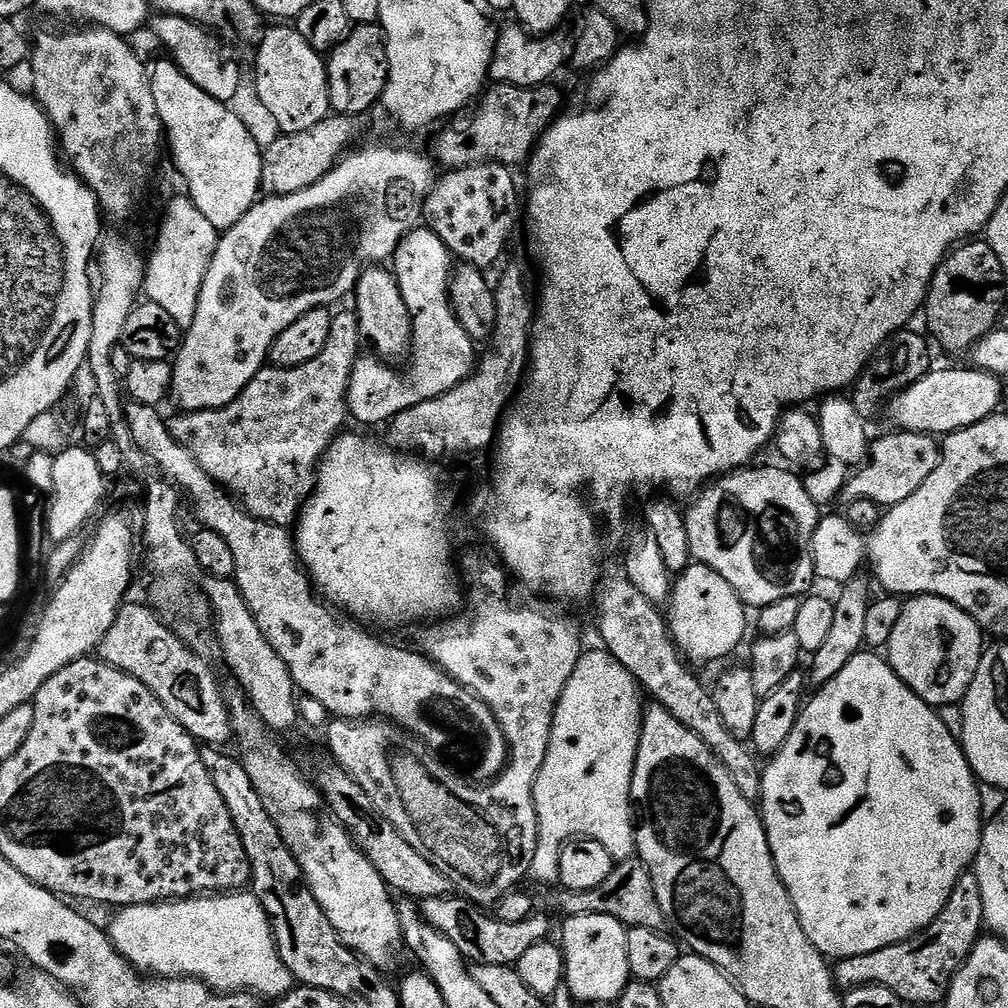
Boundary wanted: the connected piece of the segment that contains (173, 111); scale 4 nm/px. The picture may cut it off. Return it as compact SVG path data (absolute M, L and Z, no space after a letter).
M167 63L153 67L150 72L154 106L158 106L167 147L172 147L172 160L188 183L186 195L214 222L216 229L227 230L249 212L261 195L261 145L256 145L243 118L231 112L225 101L216 100L199 88L175 63Z

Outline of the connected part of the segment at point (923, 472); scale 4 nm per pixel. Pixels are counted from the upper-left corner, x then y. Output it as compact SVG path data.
M892 432L889 436L880 436L871 441L867 459L860 467L857 467L845 479L842 496L845 501L851 502L857 499L869 499L883 506L885 509L892 508L898 502L906 502L930 474L940 461L942 444L937 437L929 436L926 432Z

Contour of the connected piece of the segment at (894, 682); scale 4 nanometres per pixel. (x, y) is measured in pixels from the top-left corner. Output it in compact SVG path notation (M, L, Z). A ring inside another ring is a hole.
M861 650L846 667L830 682L815 689L810 699L800 709L798 722L794 722L794 730L790 730L790 738L763 765L760 777L759 807L762 809L764 829L770 842L772 857L780 875L780 881L792 899L794 910L802 922L802 930L806 938L825 958L833 961L854 958L858 954L874 954L874 950L882 950L886 946L894 946L898 942L906 942L919 932L924 932L942 914L942 906L950 898L954 886L964 873L976 863L976 855L980 849L980 839L984 833L986 815L980 809L981 785L964 753L957 733L948 729L941 713L933 708L892 669L883 655L872 650Z

